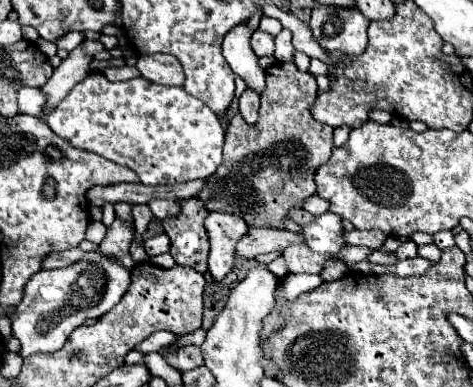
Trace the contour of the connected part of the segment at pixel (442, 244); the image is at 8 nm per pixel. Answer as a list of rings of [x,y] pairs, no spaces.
[[[441,231],[433,235],[435,244],[441,249],[455,246],[454,235],[451,231]]]

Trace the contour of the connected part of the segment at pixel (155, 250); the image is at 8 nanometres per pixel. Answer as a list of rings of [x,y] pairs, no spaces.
[[[161,233],[161,235],[153,237],[153,239],[147,239],[143,245],[145,245],[145,251],[147,251],[149,257],[161,255],[161,253],[169,251],[169,237],[165,233]]]

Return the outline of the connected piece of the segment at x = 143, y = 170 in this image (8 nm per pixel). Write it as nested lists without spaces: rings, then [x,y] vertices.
[[[89,73],[51,111],[47,111],[47,95],[39,87],[21,87],[17,103],[19,113],[43,117],[73,147],[127,165],[139,175],[143,185],[175,185],[207,179],[221,163],[225,129],[217,115],[183,87],[165,87],[143,77],[111,83],[103,73]]]

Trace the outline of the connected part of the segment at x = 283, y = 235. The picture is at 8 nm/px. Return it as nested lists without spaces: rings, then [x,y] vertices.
[[[251,227],[237,243],[235,253],[241,259],[255,259],[257,255],[285,249],[291,243],[303,243],[301,235],[281,229],[271,229],[271,227],[257,227],[257,229]]]

